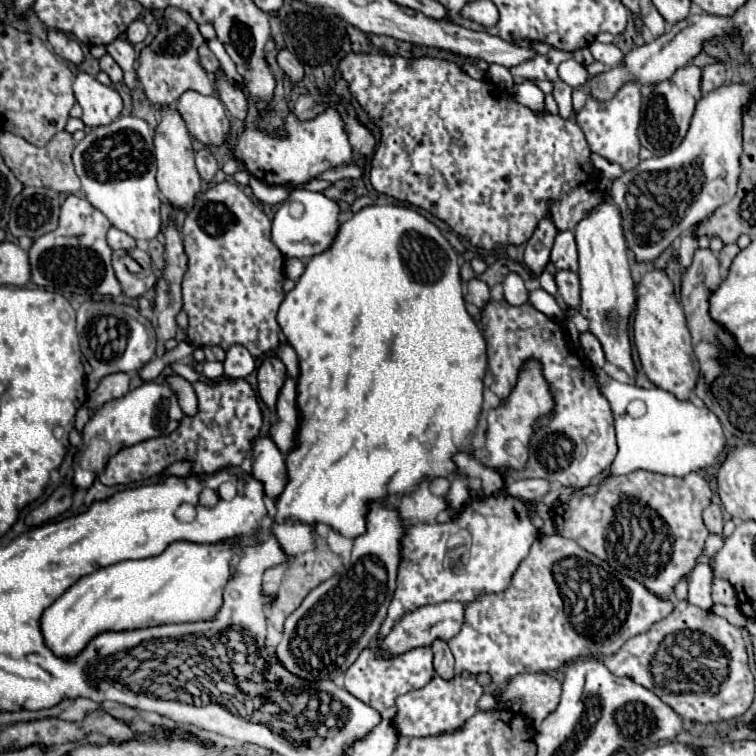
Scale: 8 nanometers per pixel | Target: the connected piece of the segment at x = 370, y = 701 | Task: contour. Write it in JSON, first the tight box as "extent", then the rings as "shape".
{"extent":[344,646,436,722],"shape":[[[428,646],[414,648],[414,650],[398,656],[396,660],[382,660],[382,658],[378,658],[378,654],[372,648],[368,648],[346,670],[344,688],[352,696],[362,700],[364,704],[376,708],[382,714],[382,720],[390,720],[392,722],[392,716],[396,714],[396,706],[394,706],[396,696],[406,694],[406,692],[416,690],[416,688],[422,688],[434,674],[436,672],[432,668],[432,650]]]}

